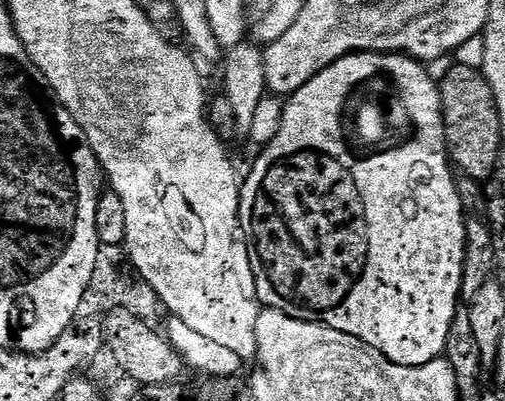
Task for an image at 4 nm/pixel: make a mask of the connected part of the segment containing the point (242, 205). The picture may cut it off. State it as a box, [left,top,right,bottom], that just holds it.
[239,51,467,367]

